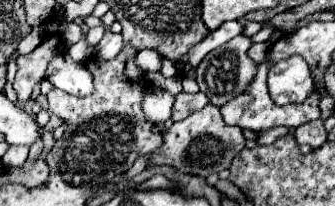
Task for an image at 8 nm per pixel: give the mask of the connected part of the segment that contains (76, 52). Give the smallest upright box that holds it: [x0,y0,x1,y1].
[68,21,94,61]

